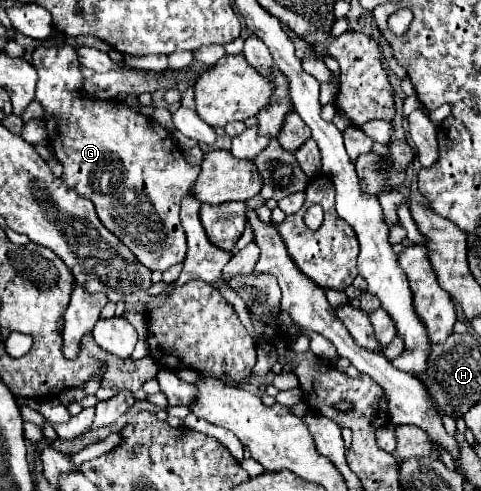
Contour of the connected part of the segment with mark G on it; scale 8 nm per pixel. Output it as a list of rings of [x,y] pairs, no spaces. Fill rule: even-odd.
[[[36,47],[32,65],[38,71],[36,101],[44,109],[48,143],[64,165],[62,181],[88,197],[102,225],[114,233],[150,271],[166,271],[186,257],[186,235],[180,225],[180,201],[192,189],[200,167],[186,163],[172,135],[154,119],[116,99],[104,103],[82,91],[82,71],[74,47]]]

